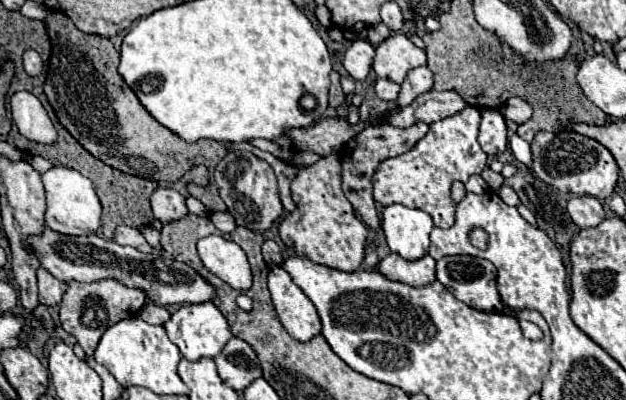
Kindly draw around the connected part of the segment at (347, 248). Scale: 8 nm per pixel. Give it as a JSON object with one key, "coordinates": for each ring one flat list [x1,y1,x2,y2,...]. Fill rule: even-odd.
{"coordinates":[[328,155,318,163,300,169,292,181,292,199,296,209,286,213,278,225,280,239,290,247,298,257,308,257,320,265,356,271,364,259,364,247,368,239,368,229,358,221,354,207,344,197,340,187,340,157]]}

